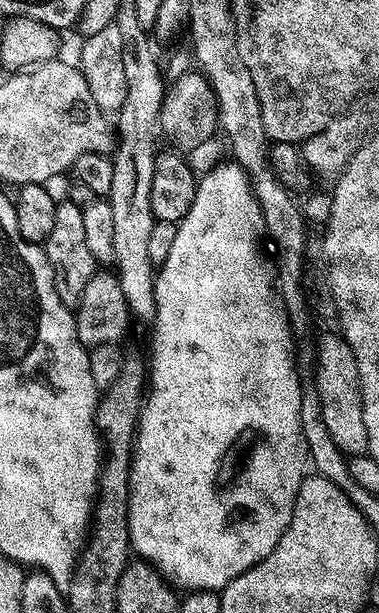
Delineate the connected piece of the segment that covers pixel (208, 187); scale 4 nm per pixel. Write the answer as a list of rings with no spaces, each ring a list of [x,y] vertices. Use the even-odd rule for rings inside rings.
[[[237,163],[229,164],[218,165],[198,177],[198,190],[192,207],[188,215],[184,215],[184,219],[177,222],[175,239],[156,269],[156,319],[152,326],[154,342],[150,345],[150,363],[148,362],[148,392],[144,397],[142,412],[138,415],[138,431],[130,466],[130,506],[126,516],[130,528],[130,548],[141,560],[149,561],[163,577],[173,578],[179,586],[182,584],[186,591],[221,591],[225,585],[232,583],[232,579],[244,575],[244,571],[265,559],[276,547],[276,543],[280,543],[280,535],[292,519],[296,491],[304,476],[300,382],[294,335],[290,332],[290,320],[282,302],[282,294],[278,292],[275,266],[262,250],[266,224],[262,218],[260,203],[246,172]]]

